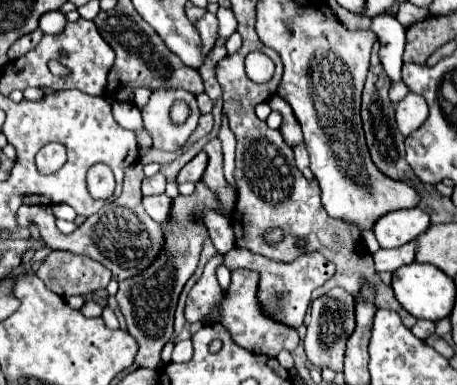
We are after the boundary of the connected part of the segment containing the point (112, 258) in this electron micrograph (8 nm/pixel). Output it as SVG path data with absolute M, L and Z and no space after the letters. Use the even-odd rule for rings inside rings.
M142 163L128 165L126 173L124 173L122 195L118 199L114 199L112 203L106 203L106 207L102 207L98 213L90 215L70 235L64 235L64 233L58 231L58 227L54 223L54 213L46 205L38 205L38 207L22 205L18 209L18 213L16 213L18 225L28 227L28 223L32 221L32 223L36 223L40 227L40 235L46 241L48 247L88 255L90 259L94 259L94 261L102 263L106 269L110 269L112 279L116 279L116 281L130 279L136 273L142 273L144 269L148 269L152 265L152 261L158 259L158 255L162 253L164 243L166 243L166 233L162 231L162 227L158 227L158 223L154 223L146 215L146 211L142 207L142 191L140 191L142 179L144 179Z

